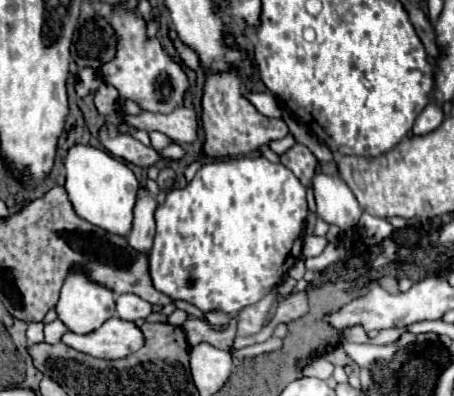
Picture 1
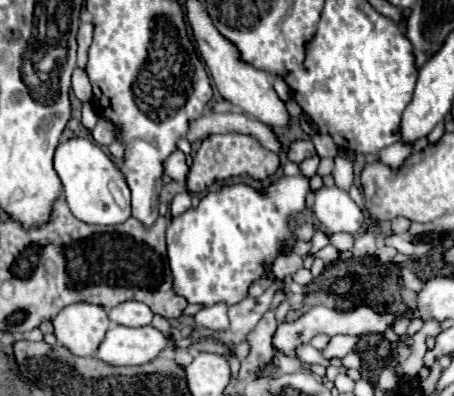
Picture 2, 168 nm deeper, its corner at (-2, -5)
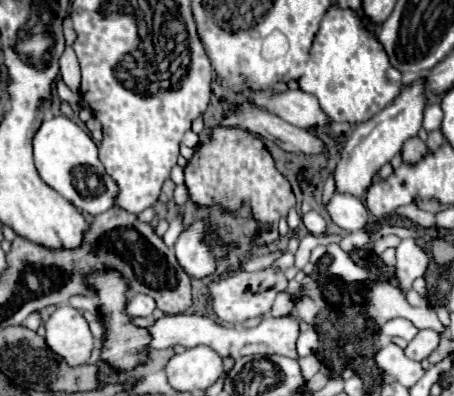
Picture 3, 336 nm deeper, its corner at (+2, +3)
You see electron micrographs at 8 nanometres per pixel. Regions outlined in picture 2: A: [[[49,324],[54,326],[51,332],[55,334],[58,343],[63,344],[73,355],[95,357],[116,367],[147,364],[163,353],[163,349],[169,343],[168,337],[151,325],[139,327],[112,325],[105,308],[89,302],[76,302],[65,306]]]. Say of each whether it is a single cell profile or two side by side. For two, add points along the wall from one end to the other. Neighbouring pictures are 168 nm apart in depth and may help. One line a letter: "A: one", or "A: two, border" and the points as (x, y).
A: two, border (112, 325), (103, 335), (99, 346), (94, 352), (95, 356)

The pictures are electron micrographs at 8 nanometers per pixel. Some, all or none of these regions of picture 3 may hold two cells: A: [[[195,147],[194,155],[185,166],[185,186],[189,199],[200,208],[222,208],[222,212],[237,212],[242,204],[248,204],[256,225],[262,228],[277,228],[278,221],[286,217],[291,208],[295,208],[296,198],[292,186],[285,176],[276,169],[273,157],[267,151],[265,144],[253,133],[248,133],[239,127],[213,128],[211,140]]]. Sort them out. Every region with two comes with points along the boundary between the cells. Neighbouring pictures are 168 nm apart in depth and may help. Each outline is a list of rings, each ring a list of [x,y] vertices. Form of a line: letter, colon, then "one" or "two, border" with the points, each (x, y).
A: one

